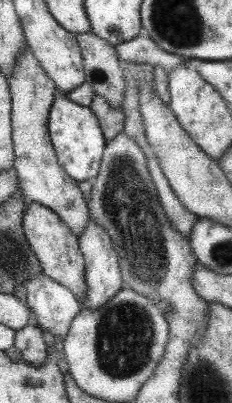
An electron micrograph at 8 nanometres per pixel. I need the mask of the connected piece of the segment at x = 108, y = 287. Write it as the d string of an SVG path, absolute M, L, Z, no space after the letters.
M92 218L88 227L78 237L81 252L84 253L86 261L86 281L88 285L87 299L82 302L83 310L99 310L107 304L123 288L123 276L120 269L119 252L113 246L112 237L108 235L107 229L97 224Z

